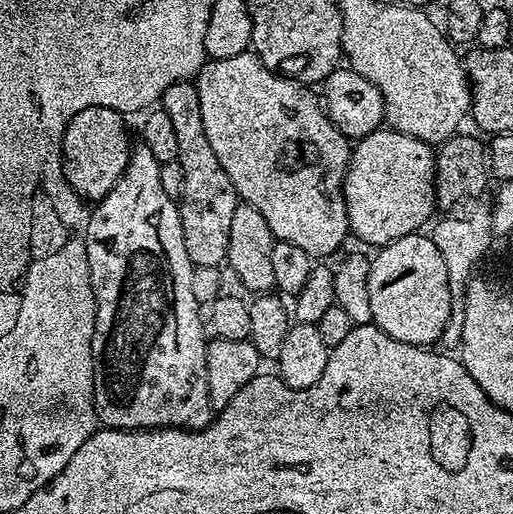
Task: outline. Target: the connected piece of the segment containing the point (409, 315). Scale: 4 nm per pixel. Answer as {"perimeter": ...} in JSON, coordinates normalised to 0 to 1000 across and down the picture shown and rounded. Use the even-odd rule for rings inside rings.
{"perimeter":[[[830,453],[789,457],[727,490],[717,523],[717,588],[725,591],[725,626],[756,656],[799,667],[805,675],[846,671],[877,630],[877,549],[865,500]]]}

